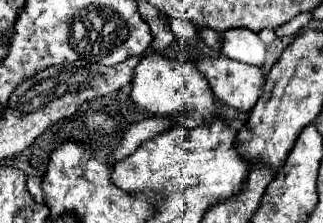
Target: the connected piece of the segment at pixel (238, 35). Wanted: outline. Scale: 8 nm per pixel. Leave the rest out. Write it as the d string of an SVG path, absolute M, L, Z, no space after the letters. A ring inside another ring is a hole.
M227 30L223 32L225 44L223 44L223 54L251 64L251 66L263 66L265 60L265 44L253 30Z

